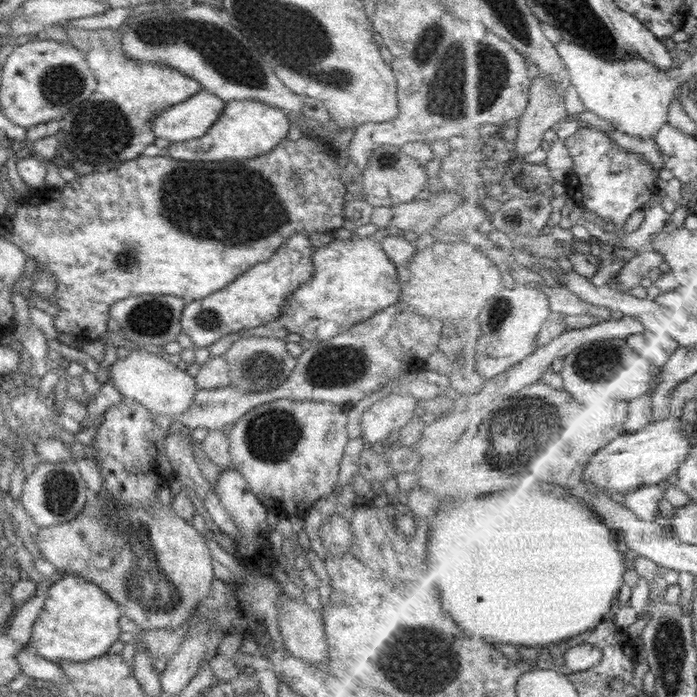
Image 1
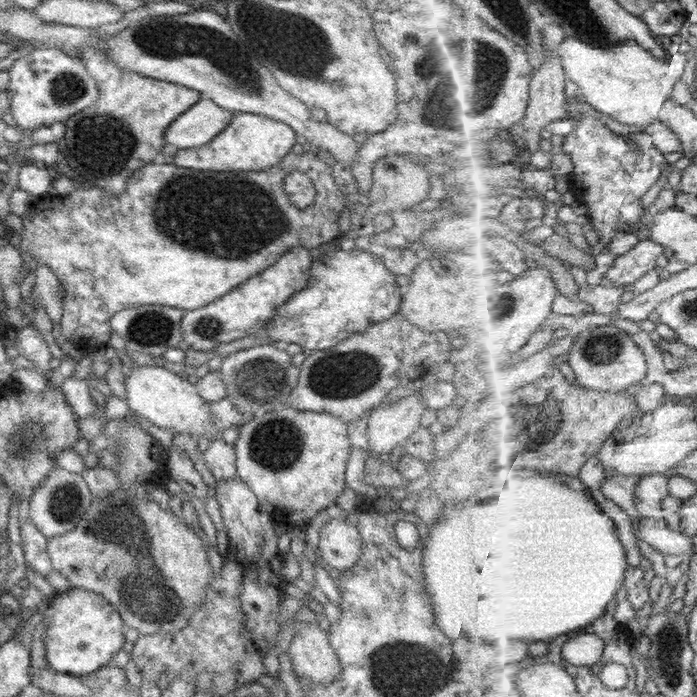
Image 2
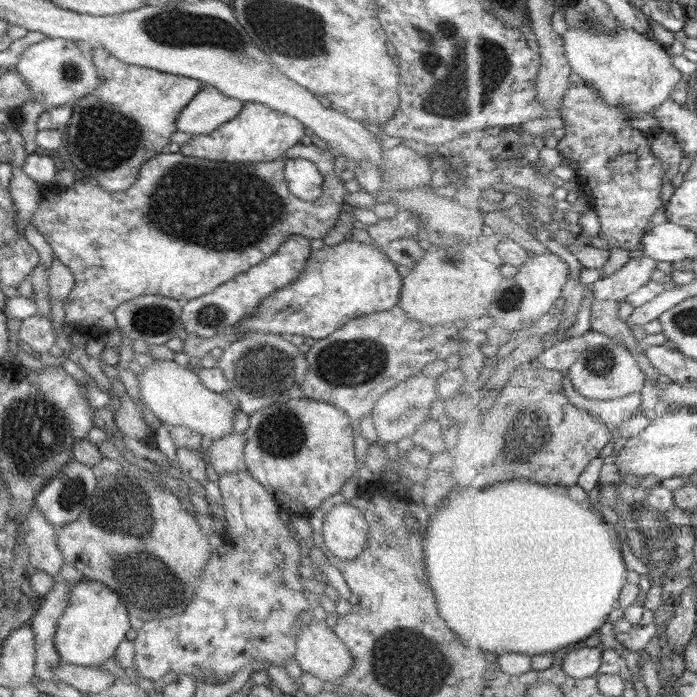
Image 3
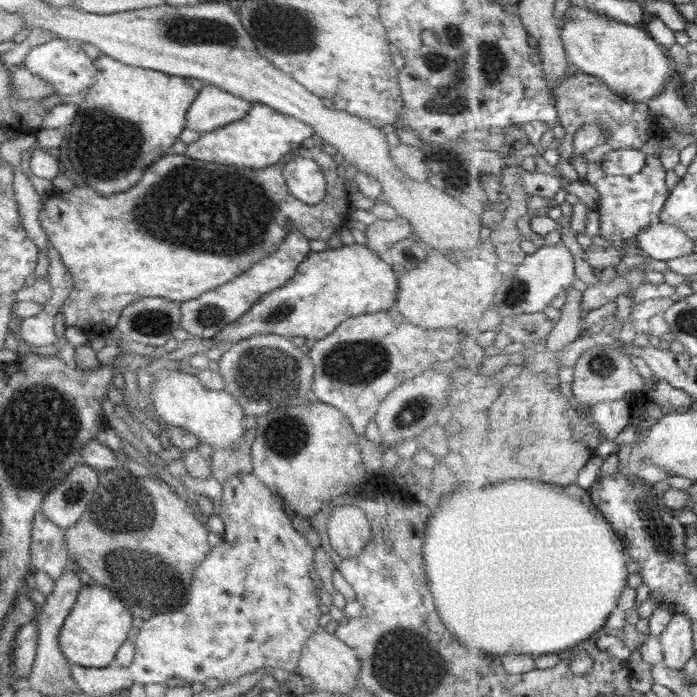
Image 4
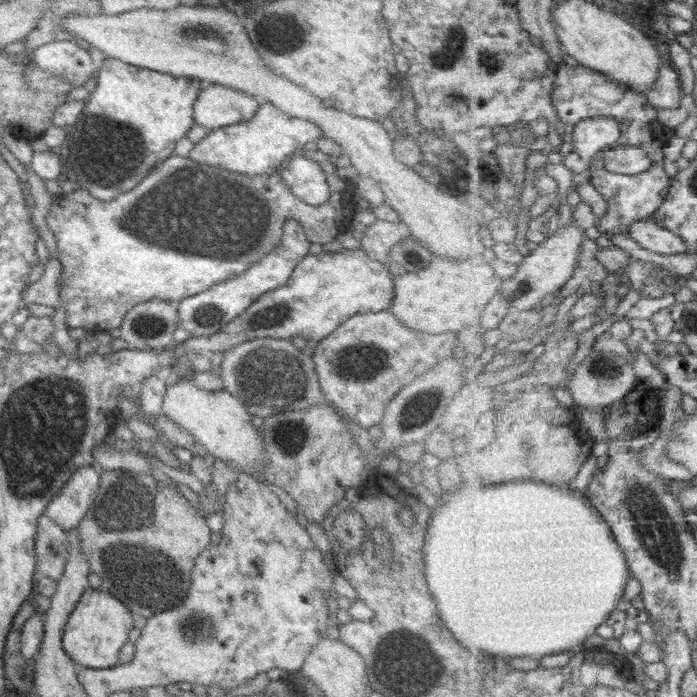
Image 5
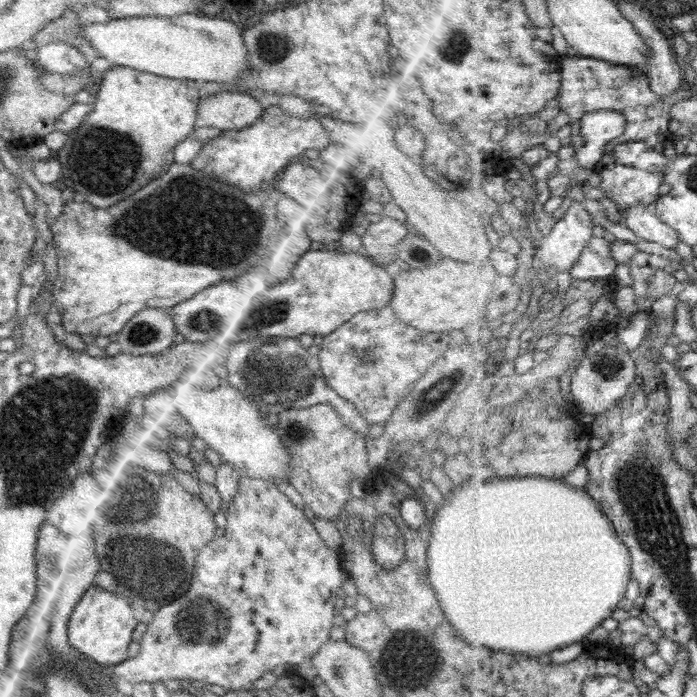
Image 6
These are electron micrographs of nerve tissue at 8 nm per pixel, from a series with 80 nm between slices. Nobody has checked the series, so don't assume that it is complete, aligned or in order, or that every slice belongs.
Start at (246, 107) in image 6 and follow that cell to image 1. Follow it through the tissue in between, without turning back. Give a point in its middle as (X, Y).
(190, 119)

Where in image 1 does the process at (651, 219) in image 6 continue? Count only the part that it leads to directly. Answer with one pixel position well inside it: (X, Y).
(688, 252)

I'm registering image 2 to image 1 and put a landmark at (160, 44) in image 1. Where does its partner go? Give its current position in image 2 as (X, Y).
(161, 53)

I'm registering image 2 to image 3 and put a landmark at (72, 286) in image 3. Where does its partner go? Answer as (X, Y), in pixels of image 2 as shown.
(70, 298)

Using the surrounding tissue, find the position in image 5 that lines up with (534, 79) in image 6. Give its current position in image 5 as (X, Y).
(531, 84)

